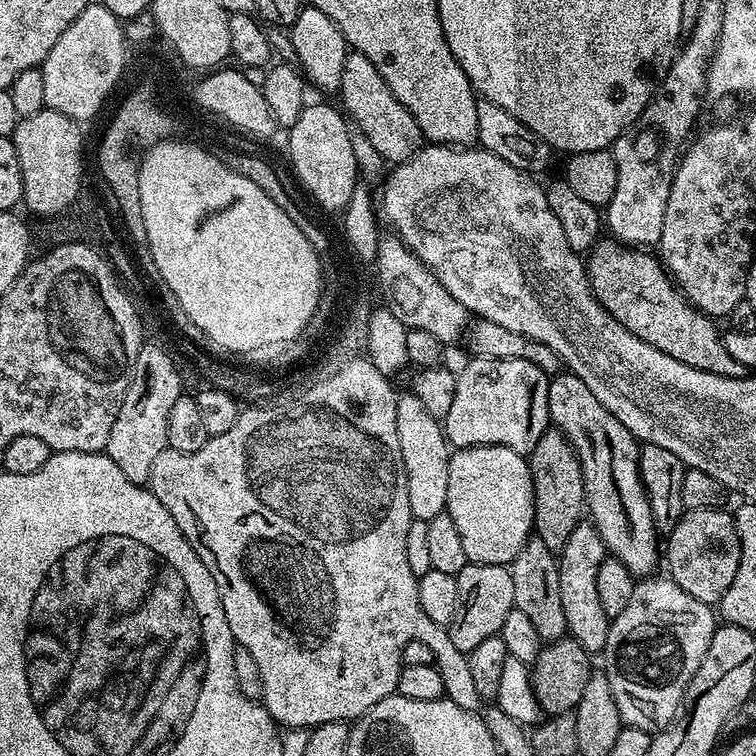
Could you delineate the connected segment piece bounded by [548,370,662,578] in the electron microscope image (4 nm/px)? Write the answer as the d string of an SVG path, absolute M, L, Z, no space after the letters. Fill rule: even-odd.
M564 370L559 374L551 377L548 381L548 418L555 427L559 428L561 434L568 439L570 446L580 456L580 465L582 466L582 482L584 483L584 502L586 505L587 515L590 517L590 522L598 530L598 534L602 538L605 549L611 555L618 558L618 562L622 562L622 566L626 566L626 570L630 570L630 574L637 578L648 578L653 575L652 572L656 568L656 563L661 563L662 560L662 544L658 539L656 531L656 523L652 517L650 510L650 502L648 495L644 489L644 483L640 477L640 449L641 445L638 443L635 436L632 435L630 430L626 430L626 426L622 426L622 422L618 422L618 418L614 418L614 414L610 414L610 410L606 410L606 406L602 406L602 402L598 402L598 398L594 398L594 394L590 394L590 386L586 386L586 382L582 382L582 378L578 378L573 372Z

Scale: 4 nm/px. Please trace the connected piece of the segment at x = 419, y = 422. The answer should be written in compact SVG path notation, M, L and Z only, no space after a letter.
M411 394L396 398L398 410L398 446L402 446L402 466L406 470L406 494L410 498L413 520L429 520L446 511L446 478L450 445L441 421L429 414L426 406Z

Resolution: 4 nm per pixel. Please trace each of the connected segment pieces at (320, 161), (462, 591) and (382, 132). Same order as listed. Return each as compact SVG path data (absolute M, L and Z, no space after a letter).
M305 103L298 122L287 129L288 156L300 184L328 212L343 213L358 183L354 149L350 147L350 124L339 107Z
M469 564L455 576L458 582L458 607L454 618L446 625L450 642L458 650L469 653L486 638L499 636L506 614L516 607L514 602L514 578L511 567L502 564Z
M349 51L346 66L342 70L338 99L351 123L360 128L366 138L370 138L370 146L374 146L374 150L378 150L380 157L389 165L401 164L409 160L418 149L425 147L426 141L414 114L410 114L410 110L406 110L406 106L394 98L390 86L382 82L382 74L374 70L374 62L370 62L366 54Z

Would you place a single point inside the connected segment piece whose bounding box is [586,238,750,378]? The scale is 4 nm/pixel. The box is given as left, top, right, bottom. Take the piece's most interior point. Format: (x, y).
(634, 287)

